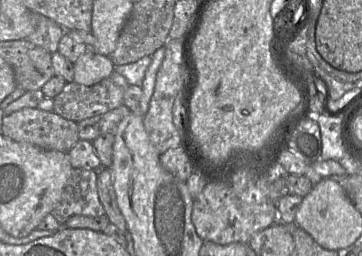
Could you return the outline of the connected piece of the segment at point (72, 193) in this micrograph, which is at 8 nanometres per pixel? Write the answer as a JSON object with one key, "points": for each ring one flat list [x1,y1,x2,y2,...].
{"points":[[73,168,61,199,51,212,61,225,65,225,72,216,105,216,104,207,98,196,97,178,97,170]]}

